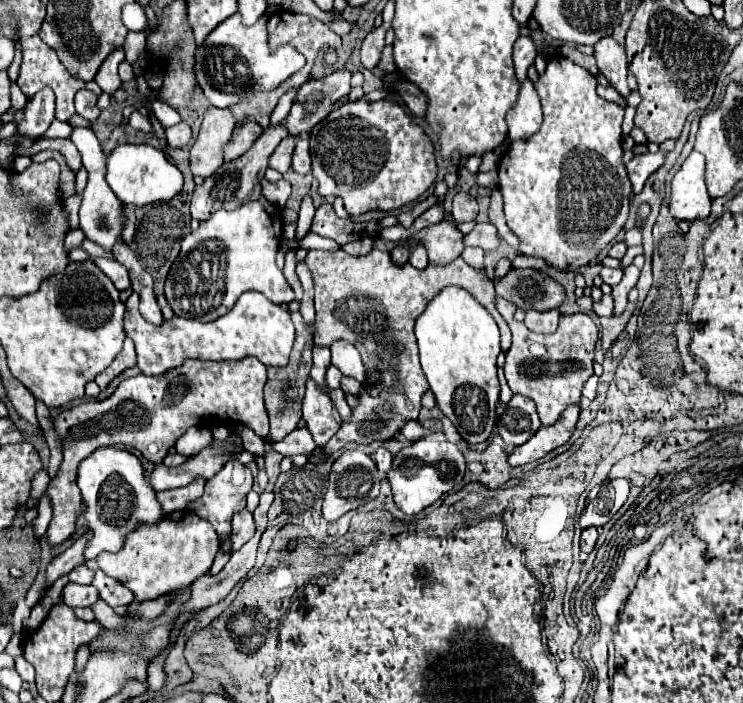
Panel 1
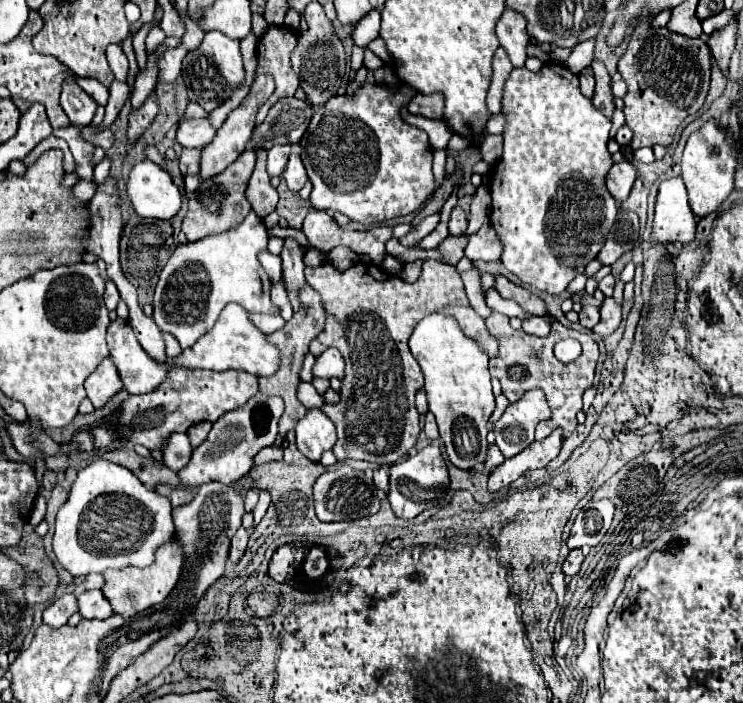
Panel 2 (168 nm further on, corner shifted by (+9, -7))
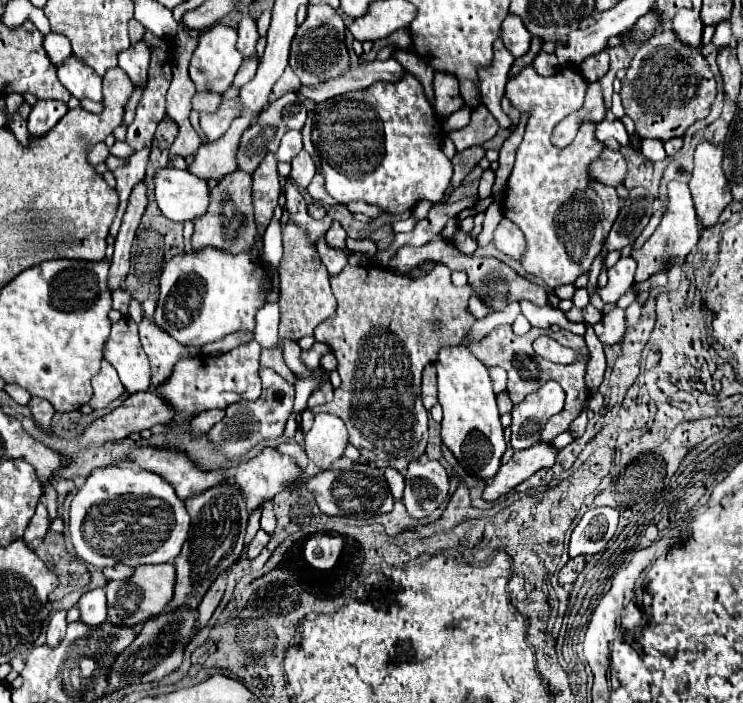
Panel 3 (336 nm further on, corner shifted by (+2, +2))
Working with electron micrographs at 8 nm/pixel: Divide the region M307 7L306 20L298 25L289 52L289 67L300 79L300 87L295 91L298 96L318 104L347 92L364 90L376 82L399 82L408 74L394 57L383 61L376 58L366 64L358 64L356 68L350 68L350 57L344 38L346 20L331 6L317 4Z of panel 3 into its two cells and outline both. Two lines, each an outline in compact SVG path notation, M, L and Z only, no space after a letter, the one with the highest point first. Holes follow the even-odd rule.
M317 4L307 5L307 7L306 20L298 25L295 38L291 43L289 67L300 79L301 84L319 85L320 82L340 77L351 67L344 38L347 30L346 20L331 6Z
M376 58L366 64L358 64L356 68L348 68L340 77L320 82L319 85L300 83L295 94L318 104L347 92L364 90L376 82L399 82L407 74L396 58L383 61Z

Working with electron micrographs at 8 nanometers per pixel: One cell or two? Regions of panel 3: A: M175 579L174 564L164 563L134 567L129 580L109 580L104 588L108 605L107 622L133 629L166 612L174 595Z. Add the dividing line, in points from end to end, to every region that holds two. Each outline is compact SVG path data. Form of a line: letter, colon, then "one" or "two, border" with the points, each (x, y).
A: one

